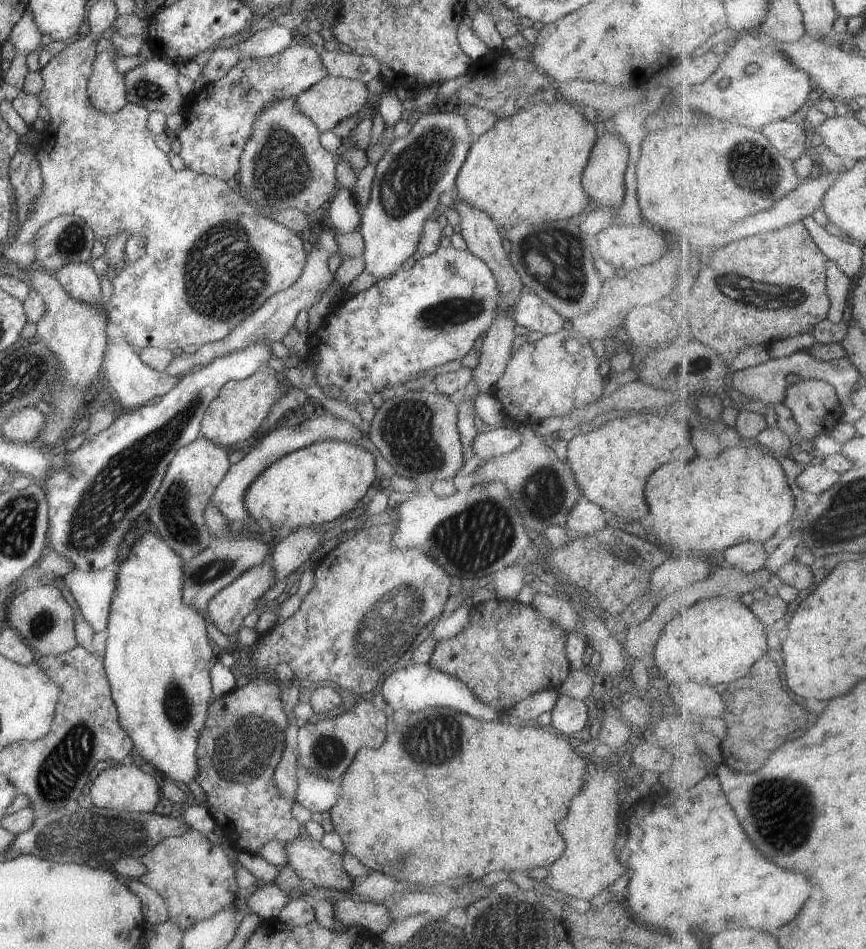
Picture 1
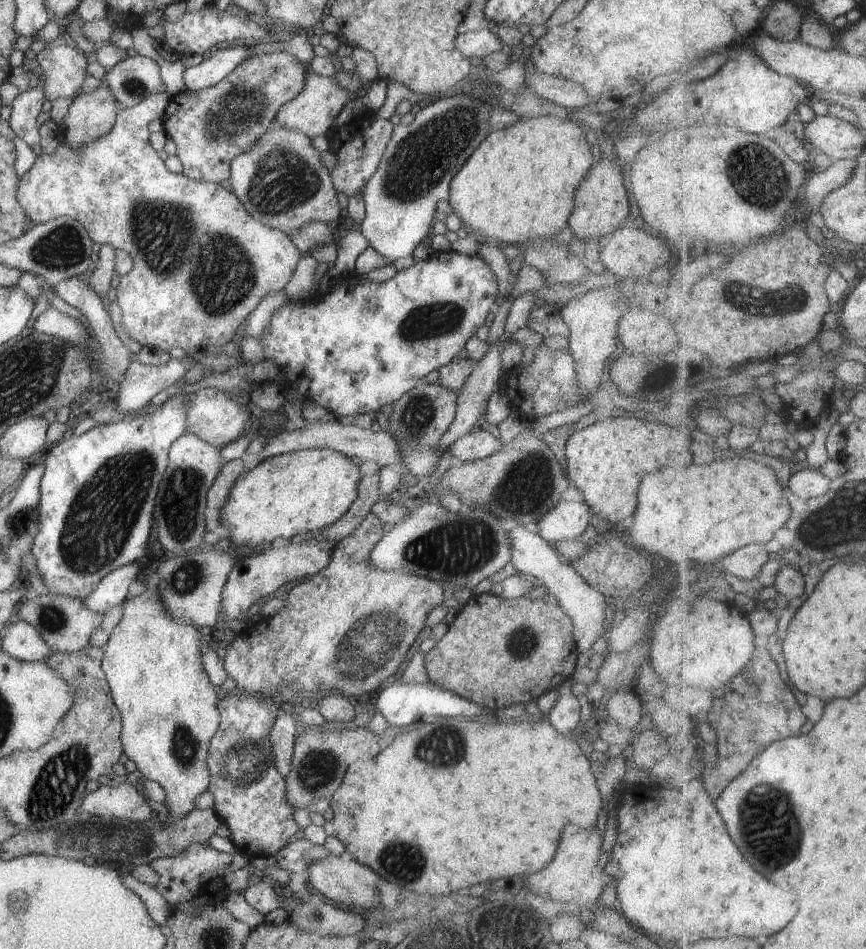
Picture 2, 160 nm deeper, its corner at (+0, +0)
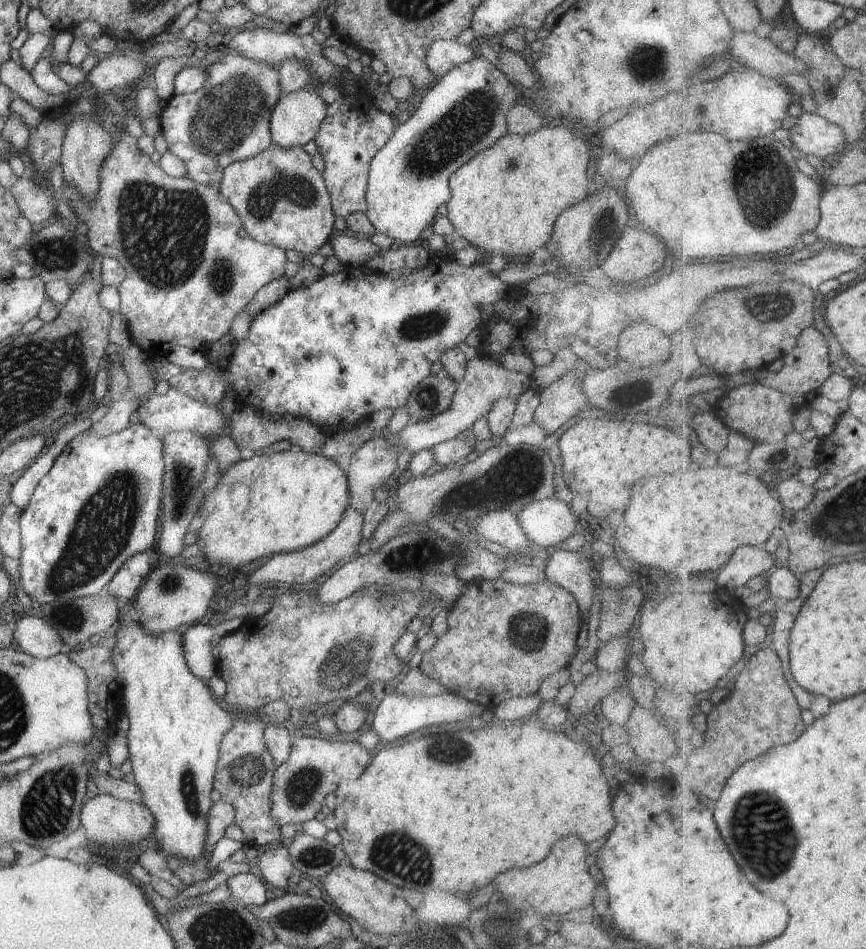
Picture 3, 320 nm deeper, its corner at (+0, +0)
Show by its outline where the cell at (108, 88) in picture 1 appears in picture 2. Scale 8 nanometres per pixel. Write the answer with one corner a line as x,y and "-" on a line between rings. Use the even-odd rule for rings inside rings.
102,80
99,83
101,85
94,92
79,94
71,101
67,112
58,125
60,139
72,149
79,149
81,145
87,144
89,141
105,136
113,126
119,104
114,99
107,84
103,83

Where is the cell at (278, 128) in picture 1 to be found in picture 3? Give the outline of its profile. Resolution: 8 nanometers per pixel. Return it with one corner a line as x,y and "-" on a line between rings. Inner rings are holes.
271,142
267,149
255,156
228,164
222,172
221,180
215,186
221,196
234,208
245,234
258,243
307,256
314,254
332,236
335,216
322,174
313,168
311,157
299,145
291,149
281,149

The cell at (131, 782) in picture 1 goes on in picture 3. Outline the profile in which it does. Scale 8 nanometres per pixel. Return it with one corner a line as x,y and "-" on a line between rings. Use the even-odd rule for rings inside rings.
103,793
85,799
80,810
80,822
85,828
86,843
93,845
138,844
154,830
153,815
146,806
133,801
114,799
113,796

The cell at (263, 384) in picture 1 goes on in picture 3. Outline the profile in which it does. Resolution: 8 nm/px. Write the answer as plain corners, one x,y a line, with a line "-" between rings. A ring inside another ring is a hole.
170,387
165,395
151,394
149,399
137,409
137,414
139,423
149,428
158,437
171,431
193,431
199,436
209,438
213,434
219,434
227,426
219,407
204,405
173,387

